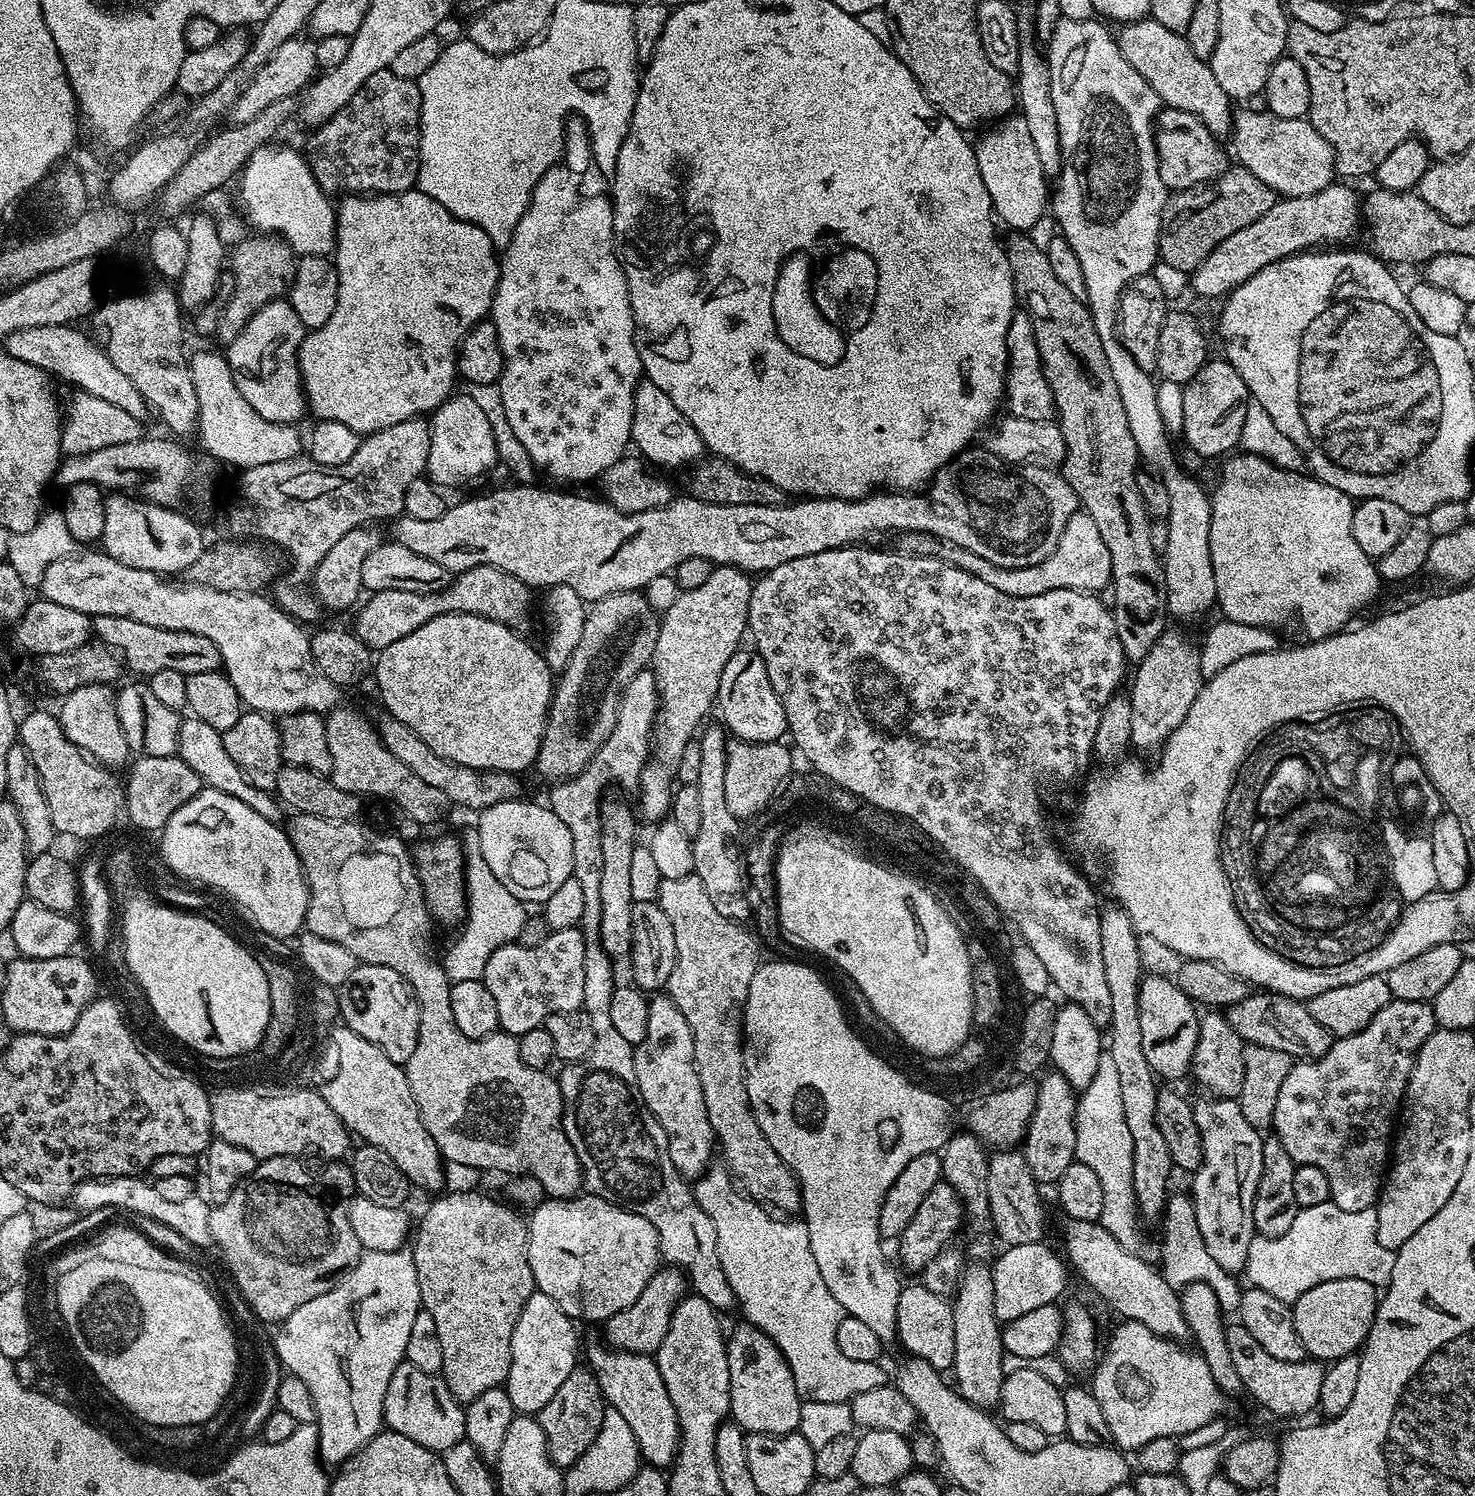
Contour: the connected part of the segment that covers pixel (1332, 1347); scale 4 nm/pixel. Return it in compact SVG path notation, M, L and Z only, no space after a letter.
M1338 1278L1306 1290L1306 1294L1291 1305L1294 1330L1298 1330L1298 1338L1302 1338L1305 1353L1321 1362L1359 1353L1370 1334L1377 1303L1377 1285L1362 1278Z

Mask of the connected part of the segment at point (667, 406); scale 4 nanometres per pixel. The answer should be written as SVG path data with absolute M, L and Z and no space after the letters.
M647 380L636 385L634 396L634 417L631 418L631 443L649 463L660 464L668 468L682 466L686 462L695 463L705 451L701 436L690 424L678 406L662 394L658 386Z

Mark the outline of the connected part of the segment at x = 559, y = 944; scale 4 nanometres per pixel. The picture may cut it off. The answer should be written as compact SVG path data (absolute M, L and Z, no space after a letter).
M579 927L549 931L545 941L535 947L513 942L494 950L483 981L498 1002L499 1031L518 1038L541 1027L550 1014L577 1011L584 1003L585 966L586 946Z

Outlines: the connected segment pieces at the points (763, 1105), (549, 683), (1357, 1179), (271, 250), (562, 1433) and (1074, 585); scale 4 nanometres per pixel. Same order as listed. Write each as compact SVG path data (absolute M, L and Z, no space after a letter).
M772 960L761 963L757 968L754 978L750 978L750 990L744 1007L744 1019L742 1021L742 1047L744 1050L744 1085L746 1094L750 1098L750 1106L762 1134L766 1134L766 1142L774 1146L774 1154L782 1158L782 1162L796 1176L800 1183L800 1203L802 1205L802 1221L809 1230L810 1250L818 1264L819 1273L826 1282L827 1289L834 1298L844 1307L847 1315L858 1318L858 1322L866 1322L874 1334L878 1334L881 1342L896 1340L896 1315L898 1314L898 1298L902 1281L896 1273L897 1265L888 1261L884 1253L885 1245L878 1230L878 1214L882 1210L882 1198L886 1198L886 1190L894 1186L894 1178L902 1174L902 1169L907 1166L918 1154L927 1152L940 1152L953 1135L948 1129L948 1107L946 1107L946 1095L931 1092L928 1088L919 1088L911 1084L896 1068L891 1068L876 1052L871 1052L862 1041L856 1037L854 1029L848 1025L844 1017L844 1008L840 1000L828 989L828 984L808 964L795 964L792 960Z
M447 612L438 618L430 618L430 622L418 626L414 634L406 634L406 638L398 638L398 642L390 642L390 646L379 649L374 660L374 677L376 676L376 688L380 691L380 700L384 703L383 711L398 718L398 722L410 726L410 730L414 730L414 734L418 734L418 738L422 738L422 742L426 742L426 746L430 746L430 750L438 754L438 758L446 758L458 766L476 768L479 772L524 774L527 768L529 771L535 765L544 725L548 723L548 708L552 704L554 691L554 673L548 668L541 649L527 644L524 639L521 633L508 628L502 622L475 616L472 612Z
M1391 1000L1389 1004L1382 1006L1382 1010L1378 1010L1378 1014L1374 1014L1374 1018L1370 1018L1370 1022L1365 1028L1349 1036L1333 1039L1332 1045L1326 1050L1326 1054L1322 1054L1316 1060L1301 1059L1299 1062L1293 1063L1290 1074L1286 1074L1286 1082L1282 1082L1282 1090L1278 1093L1278 1106L1274 1106L1272 1128L1274 1129L1275 1139L1280 1140L1282 1146L1286 1146L1286 1154L1290 1154L1290 1158L1295 1164L1318 1166L1318 1170L1322 1170L1322 1174L1326 1174L1326 1182L1330 1182L1331 1203L1336 1204L1342 1210L1366 1210L1375 1205L1384 1183L1386 1169L1390 1164L1389 1137L1393 1135L1394 1125L1398 1120L1404 1091L1410 1078L1410 1070L1414 1066L1416 1051L1420 1049L1422 1042L1426 1042L1426 1038L1430 1038L1430 1034L1436 1031L1437 1027L1431 1003Z
M252 234L249 240L244 240L236 249L230 252L230 275L234 278L234 294L230 294L230 298L226 302L226 306L220 315L220 321L216 327L215 339L221 340L224 346L234 342L234 338L238 336L242 330L242 326L246 326L246 322L250 322L250 318L254 318L254 314L258 310L262 310L262 306L266 306L271 300L279 300L291 289L292 275L296 272L296 260L294 253L288 244L276 234Z
M577 1366L558 1386L554 1398L542 1406L538 1413L538 1421L545 1432L547 1440L547 1456L561 1470L571 1468L574 1462L582 1456L598 1438L598 1430L602 1430L602 1418L604 1417L604 1395L598 1386L598 1378L591 1370L584 1366Z
M1077 510L1068 519L1062 534L1058 538L1058 546L1054 546L1052 553L1046 558L1042 558L1042 562L1038 562L1034 566L1022 566L1021 568L996 566L994 562L988 562L986 558L982 558L970 550L955 548L953 544L946 544L942 540L937 540L934 536L927 536L924 532L905 532L899 537L899 540L899 551L914 556L937 557L953 564L955 568L961 568L970 574L974 574L974 578L982 578L982 582L990 582L990 586L994 586L994 590L1002 590L1002 594L1010 594L1014 598L1030 598L1034 594L1046 594L1046 590L1082 590L1083 592L1100 594L1103 593L1103 588L1105 591L1112 583L1110 550L1106 550L1106 542L1102 542L1102 533L1098 530L1097 524L1094 523L1094 518L1090 518L1090 514L1083 510Z

